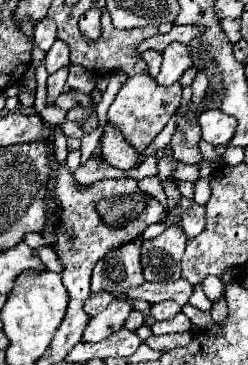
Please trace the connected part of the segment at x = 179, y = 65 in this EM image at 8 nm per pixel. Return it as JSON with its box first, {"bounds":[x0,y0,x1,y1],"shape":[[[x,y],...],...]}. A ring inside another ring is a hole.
{"bounds":[156,42,192,86],"shape":[[[180,42],[168,44],[162,54],[164,54],[162,70],[156,78],[156,82],[162,84],[162,86],[170,86],[184,74],[186,68],[192,66],[192,58],[190,58],[190,52],[188,52],[186,44],[180,44]]]}

